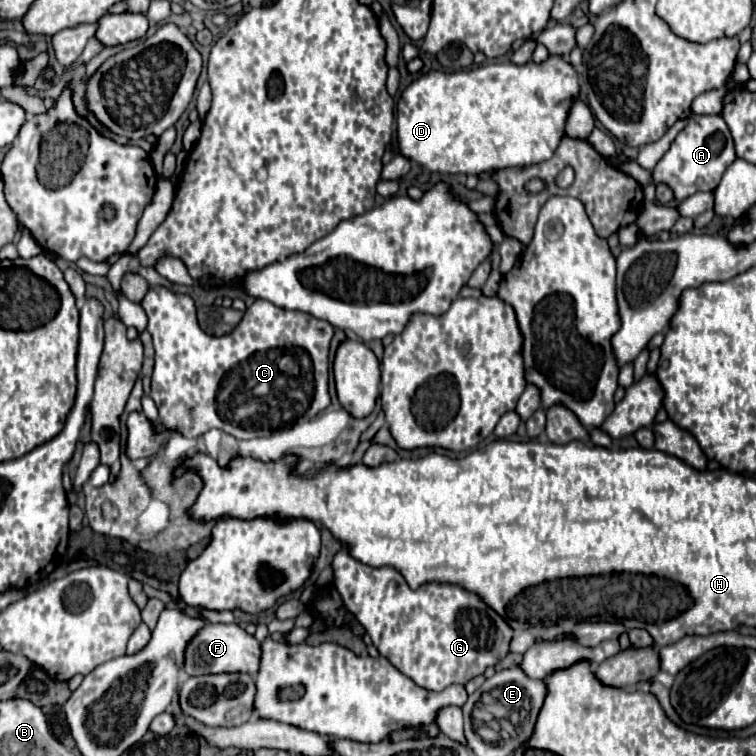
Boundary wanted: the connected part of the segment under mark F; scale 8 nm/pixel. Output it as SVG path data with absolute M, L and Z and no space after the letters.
M207 622L187 644L183 668L189 676L203 674L221 674L221 672L247 672L255 674L259 670L259 642L255 636L249 636L237 624L213 624Z

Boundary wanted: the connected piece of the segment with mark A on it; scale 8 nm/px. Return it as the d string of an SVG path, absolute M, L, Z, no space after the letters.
M691 116L689 124L673 140L671 148L653 168L653 180L665 182L673 188L675 198L681 202L695 192L715 190L727 166L735 160L733 140L729 128L721 116Z

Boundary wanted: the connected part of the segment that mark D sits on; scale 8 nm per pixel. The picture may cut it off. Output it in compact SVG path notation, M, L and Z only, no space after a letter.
M549 56L541 64L527 62L525 66L515 66L511 62L495 62L495 64L477 66L477 68L471 68L471 70L461 70L461 72L451 72L451 74L431 70L431 72L423 74L421 78L413 80L403 90L403 94L397 102L397 146L399 146L399 154L405 156L407 160L413 160L413 162L421 164L429 172L441 172L441 174L475 174L475 176L479 176L479 174L491 172L491 170L521 168L521 166L539 164L539 162L549 160L553 156L553 152L559 144L559 136L563 136L563 132L565 132L565 120L567 120L567 114L569 114L569 108L571 108L571 104L577 96L579 96L577 74L575 74L573 66L569 62L565 62L561 56Z

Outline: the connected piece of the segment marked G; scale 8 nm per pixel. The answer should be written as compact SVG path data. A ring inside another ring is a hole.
M341 548L333 560L333 576L347 610L365 626L381 656L425 690L467 684L509 654L513 630L475 594L453 584L423 584L411 590L395 568L371 568Z

